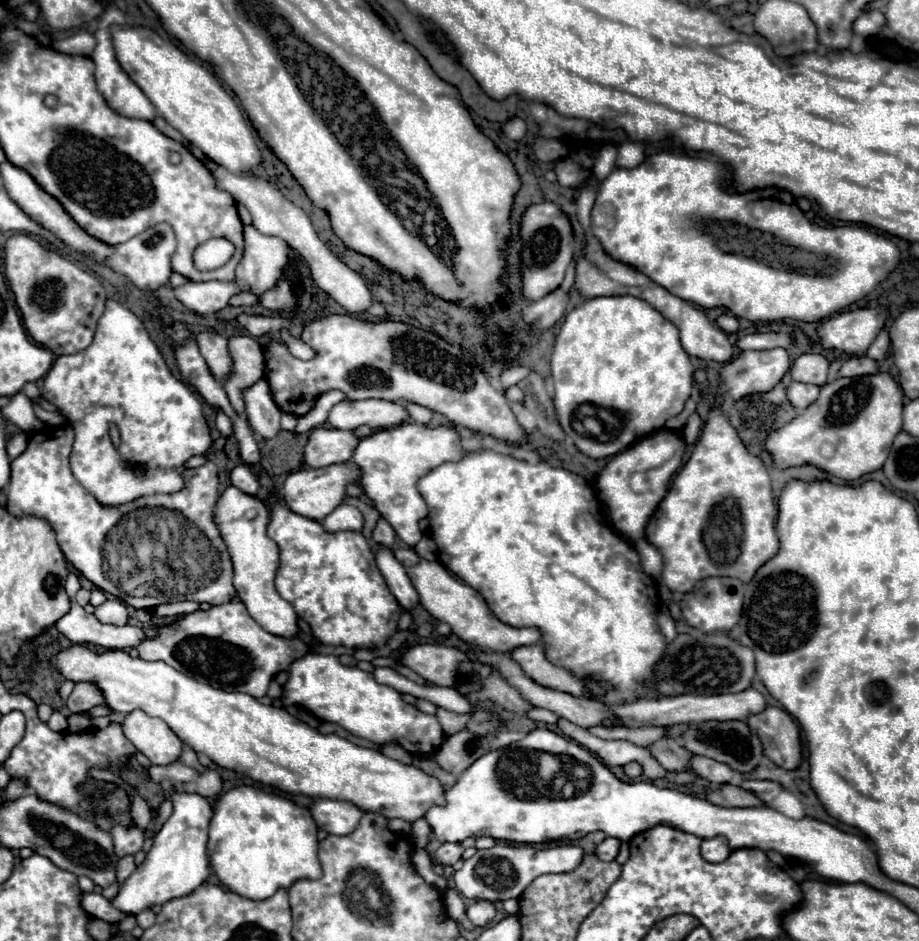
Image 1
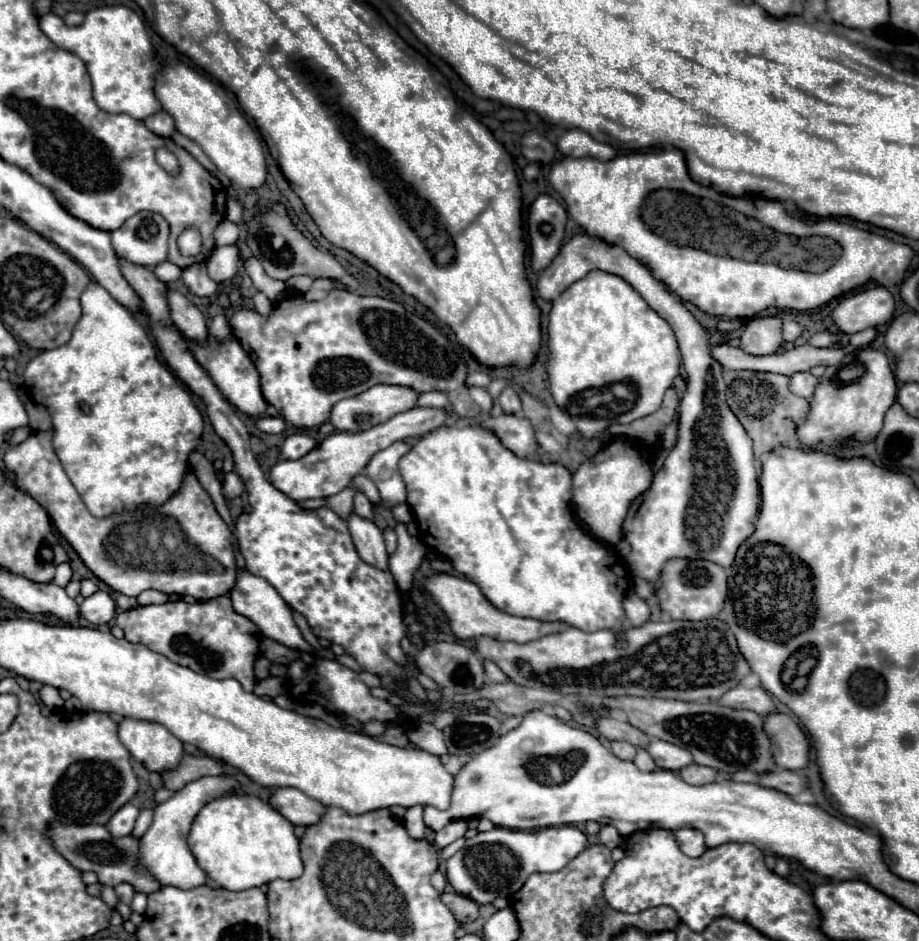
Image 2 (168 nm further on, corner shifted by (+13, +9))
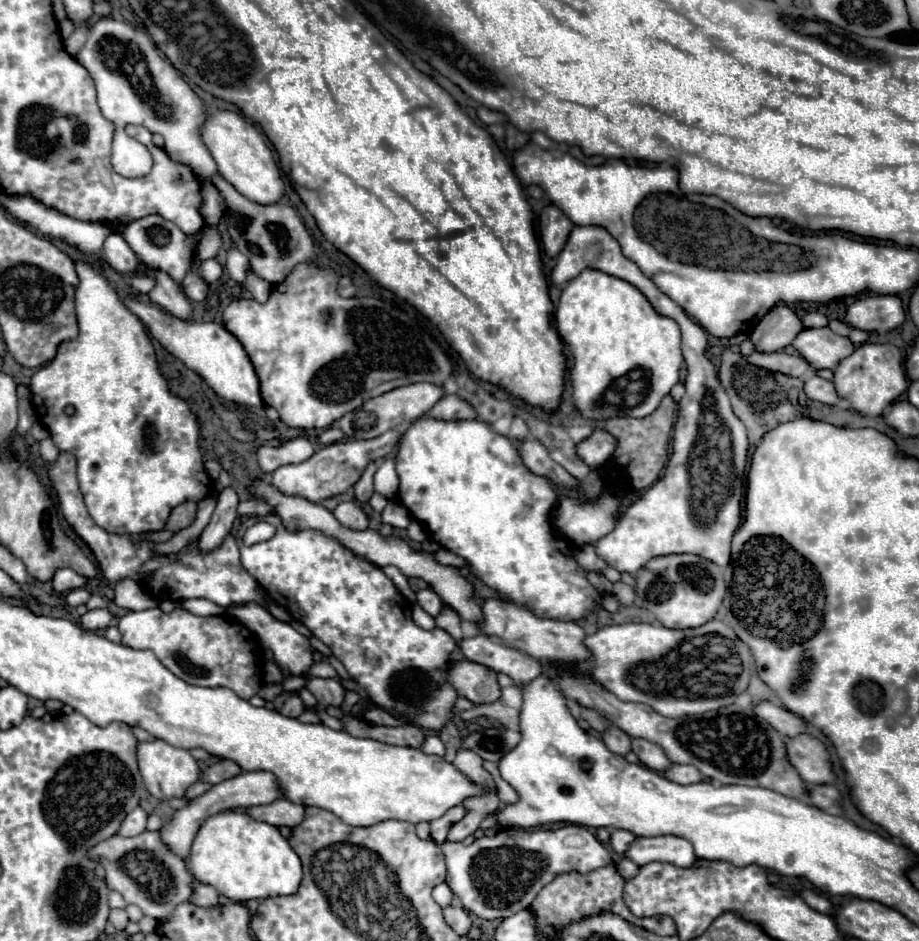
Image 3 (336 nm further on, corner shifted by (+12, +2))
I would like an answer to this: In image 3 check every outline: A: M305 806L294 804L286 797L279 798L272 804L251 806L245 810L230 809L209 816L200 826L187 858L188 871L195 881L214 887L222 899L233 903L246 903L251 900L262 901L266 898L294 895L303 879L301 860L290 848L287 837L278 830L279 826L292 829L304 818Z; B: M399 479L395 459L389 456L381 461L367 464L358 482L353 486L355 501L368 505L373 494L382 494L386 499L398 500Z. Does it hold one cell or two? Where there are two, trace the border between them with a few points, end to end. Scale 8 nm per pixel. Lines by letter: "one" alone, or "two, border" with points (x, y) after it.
A: two, border (245, 810), (254, 819), (265, 821), (277, 827)
B: two, border (377, 461), (372, 477), (375, 492)

